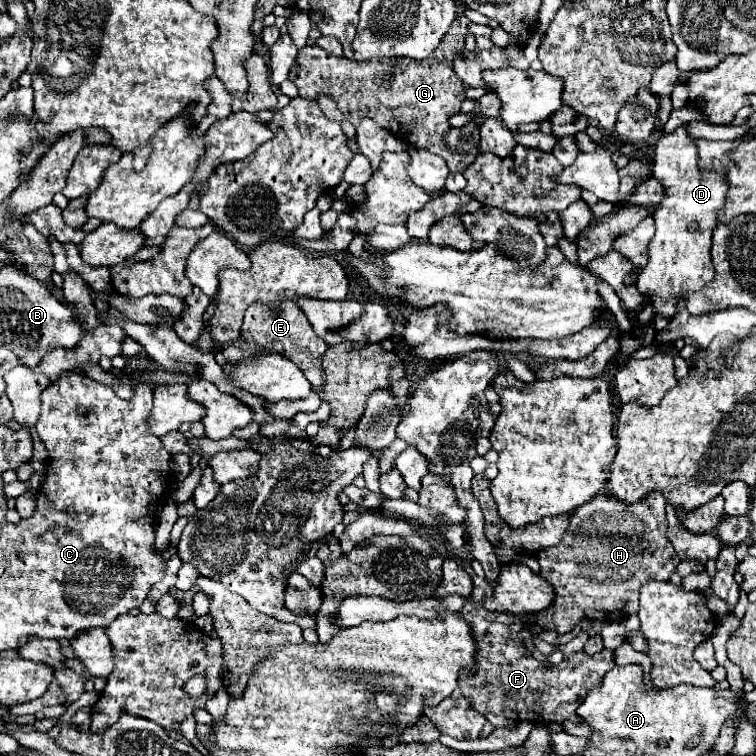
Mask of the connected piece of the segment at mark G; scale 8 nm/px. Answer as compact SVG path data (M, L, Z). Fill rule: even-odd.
M459 14L457 22L449 28L449 34L441 38L435 54L427 60L409 60L409 58L373 58L367 62L355 62L349 58L337 58L327 54L323 48L305 46L299 50L297 60L291 66L289 80L299 88L301 98L317 100L319 94L335 100L337 108L353 126L357 126L365 116L375 120L381 128L389 130L405 144L427 148L433 154L445 158L451 172L465 172L465 168L477 158L477 148L469 154L457 154L447 150L443 136L449 132L451 124L447 122L451 114L459 112L461 102L465 100L465 84L453 72L453 58L465 46L469 20Z

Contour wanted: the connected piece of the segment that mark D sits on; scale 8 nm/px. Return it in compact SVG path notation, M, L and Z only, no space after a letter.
M679 126L673 134L659 138L655 146L653 176L665 186L665 198L657 204L655 236L649 242L649 262L637 278L637 290L645 294L645 302L653 306L655 316L671 320L677 312L677 302L689 292L701 290L713 280L715 268L711 264L711 232L717 224L717 214L725 204L727 182L721 164L715 164L715 172L701 174L697 166L697 148L687 136L685 126Z

